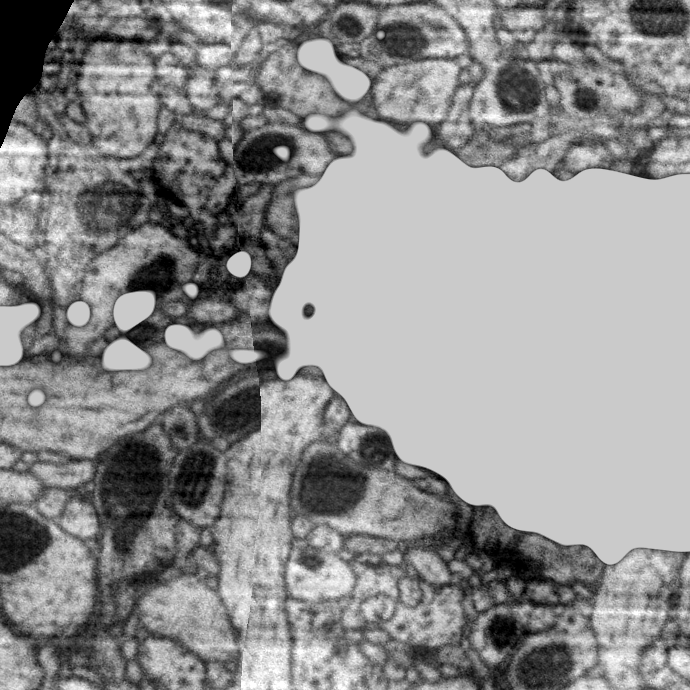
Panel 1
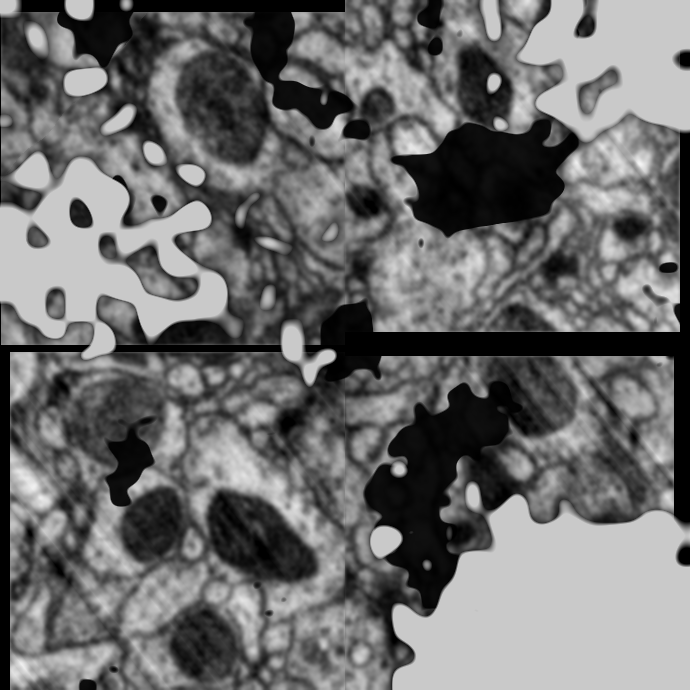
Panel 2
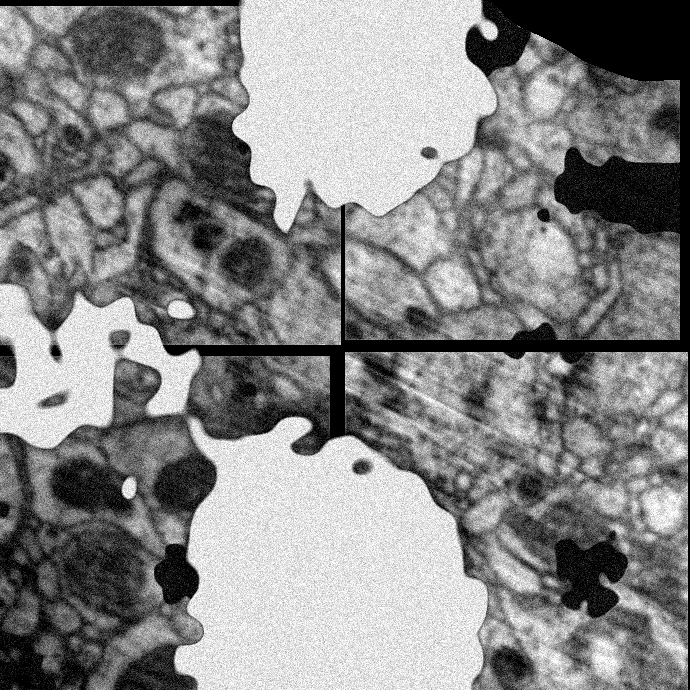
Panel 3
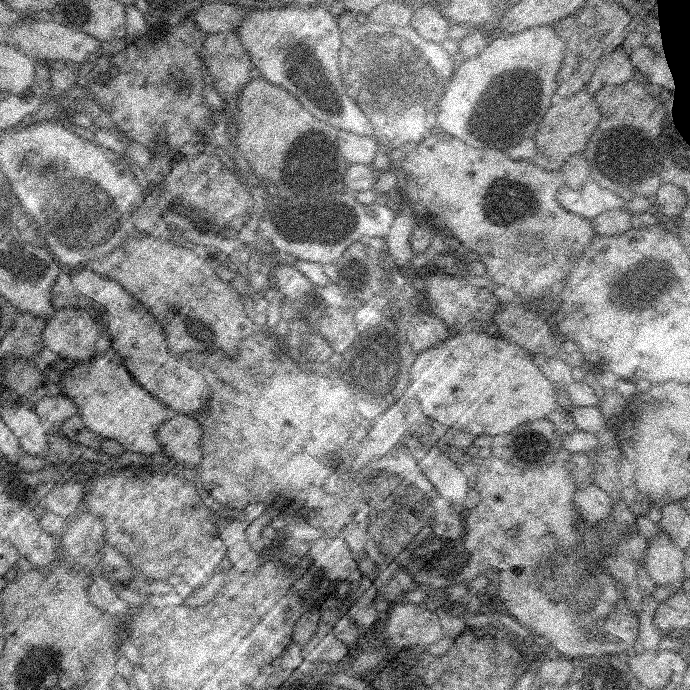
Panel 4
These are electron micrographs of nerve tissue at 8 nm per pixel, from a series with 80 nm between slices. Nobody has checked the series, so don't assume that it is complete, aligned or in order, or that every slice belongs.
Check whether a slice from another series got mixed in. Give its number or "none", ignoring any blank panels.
1

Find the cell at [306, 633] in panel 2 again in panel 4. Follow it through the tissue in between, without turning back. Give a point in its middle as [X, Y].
[636, 303]

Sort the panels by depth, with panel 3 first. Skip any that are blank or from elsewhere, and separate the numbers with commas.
3, 4, 2

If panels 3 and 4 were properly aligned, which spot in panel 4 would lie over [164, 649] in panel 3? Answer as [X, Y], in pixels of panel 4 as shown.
[472, 121]

